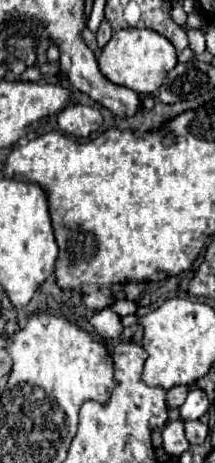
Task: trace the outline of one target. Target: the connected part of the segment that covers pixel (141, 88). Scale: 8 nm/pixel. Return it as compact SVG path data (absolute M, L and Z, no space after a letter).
M150 29L116 31L102 49L102 55L98 57L100 71L106 79L116 85L124 85L140 95L154 95L176 63L176 49L172 47L172 43L164 35Z

